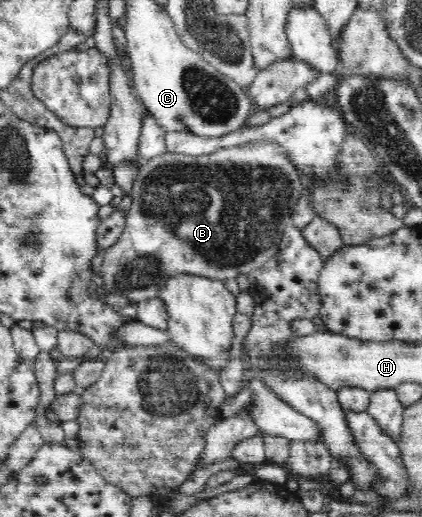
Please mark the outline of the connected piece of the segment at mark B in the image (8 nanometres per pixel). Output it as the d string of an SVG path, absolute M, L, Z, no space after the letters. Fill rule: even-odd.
M261 138L258 141L246 142L245 145L237 145L219 149L213 153L199 155L197 157L165 152L164 154L152 157L150 161L145 160L145 164L138 168L138 178L133 182L132 189L129 191L132 199L132 206L126 214L126 225L123 235L110 248L106 249L103 255L103 267L101 267L101 277L103 277L103 291L105 296L119 293L122 296L133 299L134 303L141 302L143 299L149 300L158 297L165 281L171 275L192 274L207 277L209 280L235 279L239 273L249 273L263 268L263 265L273 259L280 251L280 241L283 240L285 228L292 223L291 210L299 196L306 194L306 181L291 160L291 156L285 152L285 148L275 141L266 141Z

